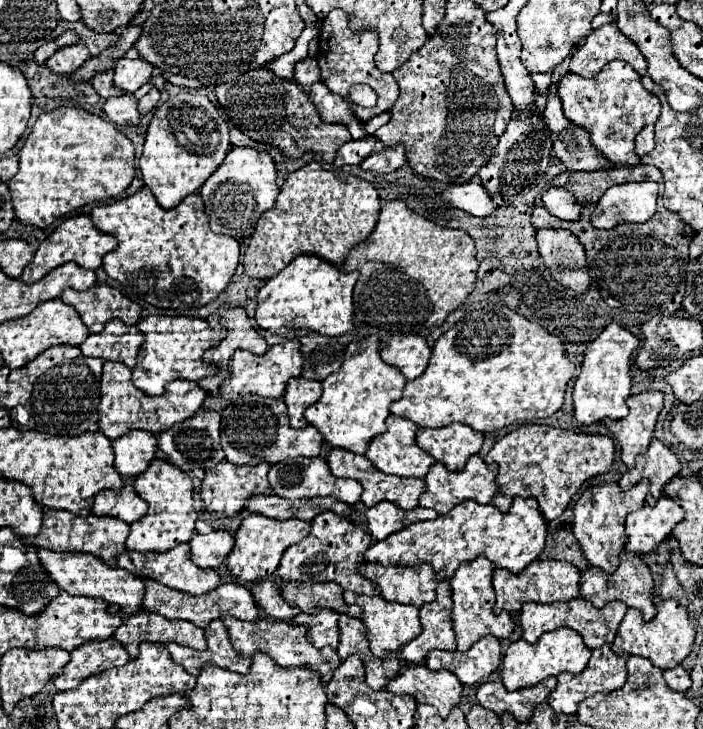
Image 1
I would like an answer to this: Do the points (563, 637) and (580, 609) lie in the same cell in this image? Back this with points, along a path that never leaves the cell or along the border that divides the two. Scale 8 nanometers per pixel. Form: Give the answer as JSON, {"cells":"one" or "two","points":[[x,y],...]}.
{"cells":"two","points":[[522,639],[535,644],[545,632],[566,626],[580,634],[583,637],[583,642],[592,649]]}

